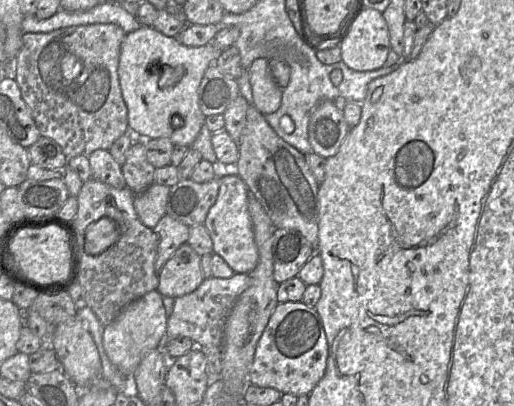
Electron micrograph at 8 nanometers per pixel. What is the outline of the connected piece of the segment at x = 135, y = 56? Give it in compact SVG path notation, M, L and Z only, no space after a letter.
M153 27L127 33L121 43L118 76L128 110L128 126L138 139L167 138L191 147L205 123L199 107L199 86L206 69L222 51L211 43L187 47Z

